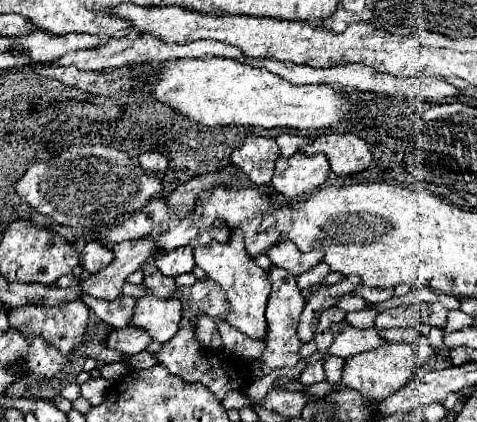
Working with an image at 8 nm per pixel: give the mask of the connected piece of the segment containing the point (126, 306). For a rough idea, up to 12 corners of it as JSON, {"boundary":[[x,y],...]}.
{"boundary":[[82,295],[102,321],[116,329],[130,325],[136,299],[120,295],[98,301]]}

